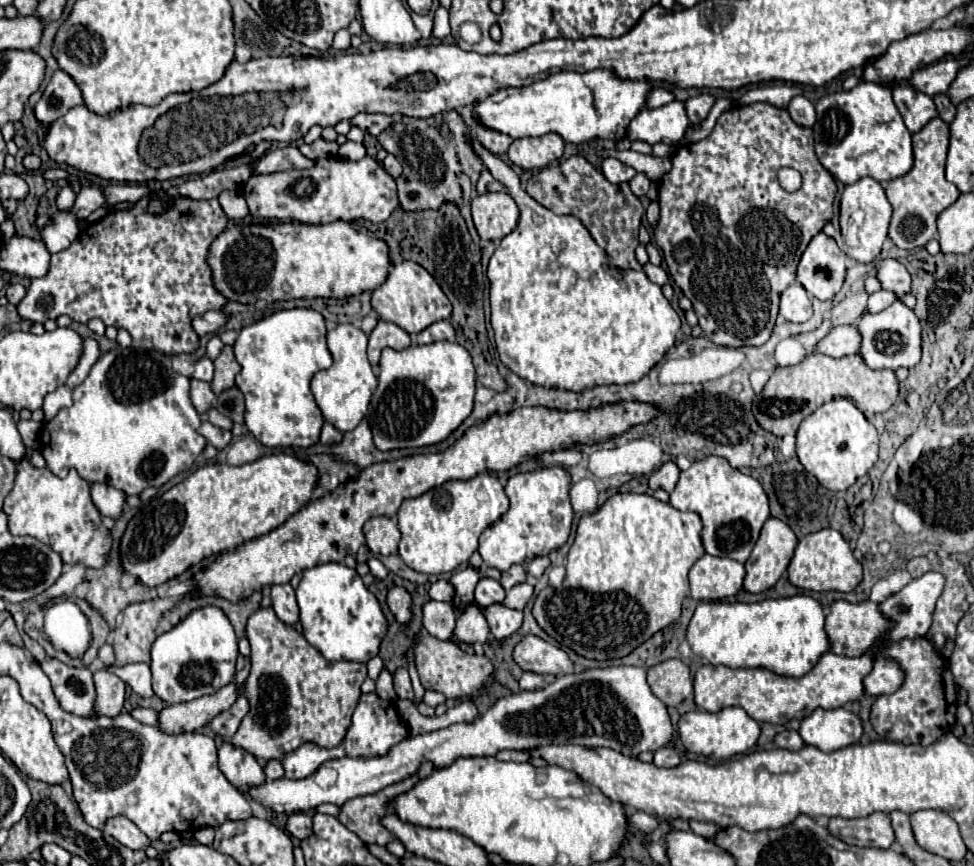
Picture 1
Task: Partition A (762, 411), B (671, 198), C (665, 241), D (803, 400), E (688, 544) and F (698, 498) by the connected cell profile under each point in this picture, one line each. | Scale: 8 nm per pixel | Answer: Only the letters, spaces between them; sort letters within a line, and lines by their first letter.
A D
B C
E
F

